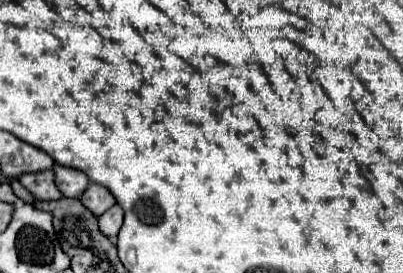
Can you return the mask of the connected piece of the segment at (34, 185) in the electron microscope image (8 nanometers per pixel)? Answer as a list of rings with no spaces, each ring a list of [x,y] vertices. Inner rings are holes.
[[[53,171],[27,173],[25,177],[21,177],[21,183],[39,201],[51,201],[51,199],[61,199],[63,197],[63,193],[57,189],[57,185],[53,181]]]

